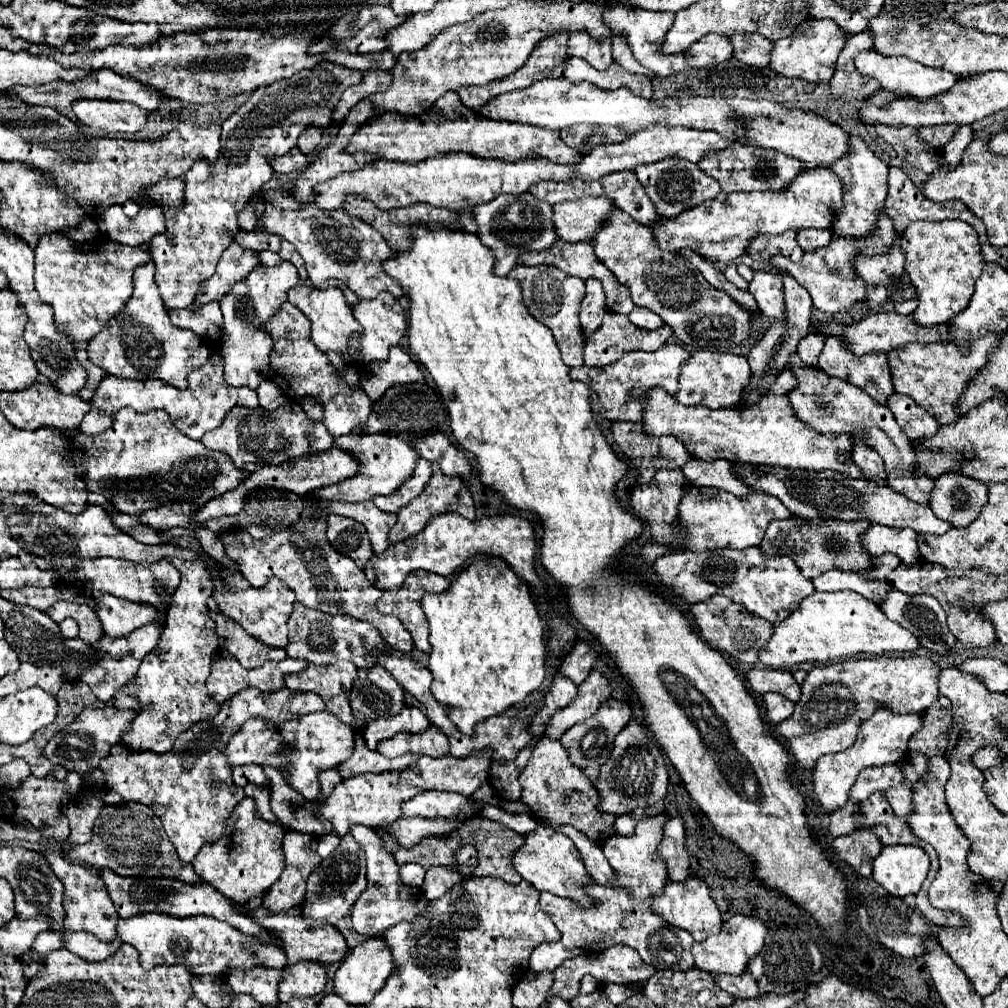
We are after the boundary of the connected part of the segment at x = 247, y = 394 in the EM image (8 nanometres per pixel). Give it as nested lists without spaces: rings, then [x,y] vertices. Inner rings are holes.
[[[241,387],[241,389],[239,389],[239,399],[237,399],[237,403],[239,403],[239,405],[245,405],[245,407],[253,407],[253,409],[259,407],[257,393],[255,393],[251,387]]]

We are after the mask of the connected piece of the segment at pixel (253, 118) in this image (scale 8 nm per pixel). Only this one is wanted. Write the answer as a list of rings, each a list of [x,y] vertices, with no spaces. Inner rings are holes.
[[[321,61],[313,69],[303,69],[291,79],[255,89],[249,99],[221,125],[221,151],[217,161],[201,159],[185,173],[185,205],[181,211],[165,211],[167,235],[151,239],[155,261],[155,283],[167,309],[181,309],[195,301],[199,283],[215,273],[221,253],[239,233],[235,213],[273,177],[271,159],[297,145],[297,137],[309,123],[329,127],[341,93],[363,79],[361,71]]]

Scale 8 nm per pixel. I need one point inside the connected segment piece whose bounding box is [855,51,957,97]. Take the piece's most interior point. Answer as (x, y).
(896, 74)

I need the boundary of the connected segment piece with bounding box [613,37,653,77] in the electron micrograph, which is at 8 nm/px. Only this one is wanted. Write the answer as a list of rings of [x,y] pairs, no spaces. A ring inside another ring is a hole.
[[[613,39],[613,59],[621,65],[621,67],[625,67],[627,71],[631,71],[631,73],[641,73],[641,75],[647,75],[647,77],[653,77],[653,73],[649,71],[649,69],[645,69],[645,67],[641,67],[635,59],[633,59],[633,55],[631,55],[631,51],[629,51],[629,45],[623,41],[623,39]]]

